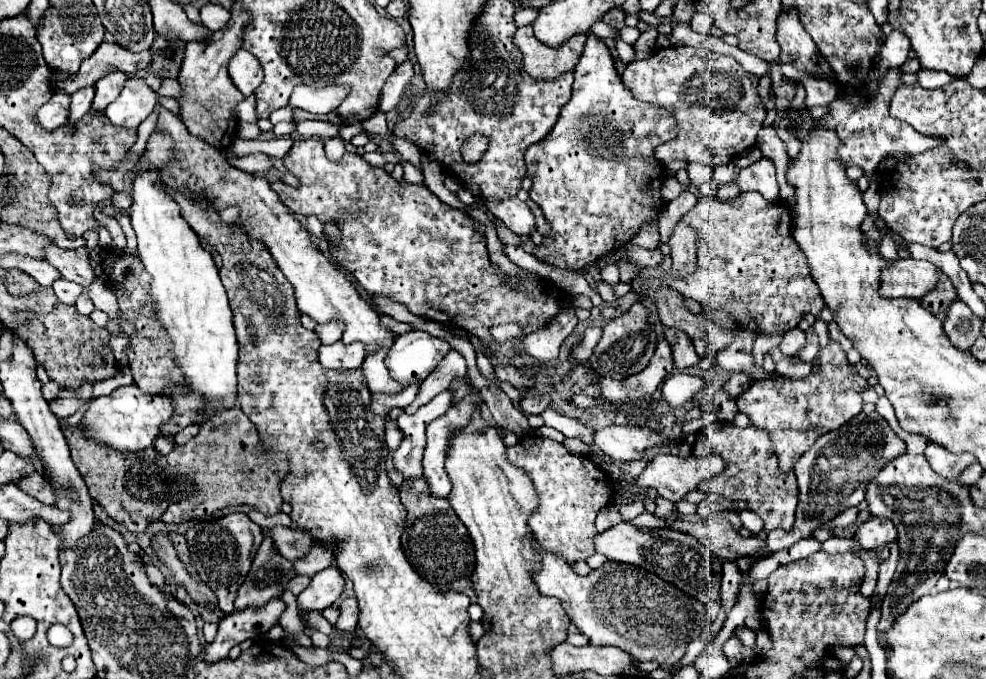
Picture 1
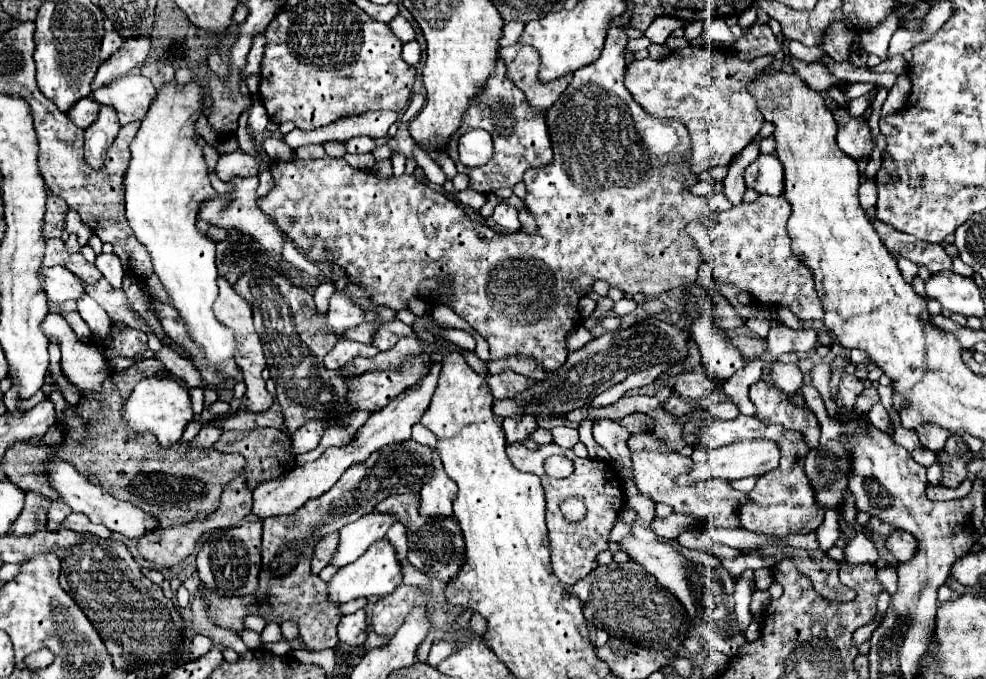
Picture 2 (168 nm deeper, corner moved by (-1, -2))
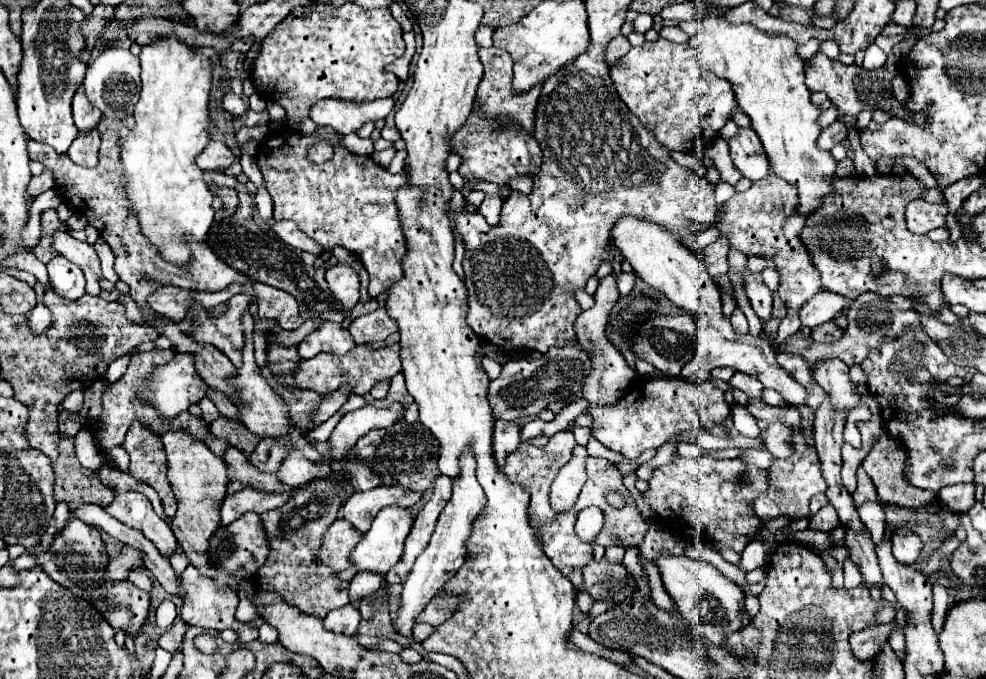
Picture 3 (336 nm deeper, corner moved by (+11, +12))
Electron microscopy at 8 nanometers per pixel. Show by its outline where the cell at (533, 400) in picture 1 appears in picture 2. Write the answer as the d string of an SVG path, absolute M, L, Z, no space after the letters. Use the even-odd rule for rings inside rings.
M517 414L513 418L505 418L503 420L503 430L505 430L505 436L507 436L507 442L513 444L513 442L523 442L529 438L529 434L537 428L537 420L535 416L523 416L523 414Z

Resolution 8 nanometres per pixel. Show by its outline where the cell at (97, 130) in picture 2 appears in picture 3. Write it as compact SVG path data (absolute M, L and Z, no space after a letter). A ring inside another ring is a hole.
M91 130L87 134L77 136L77 140L71 144L67 156L85 168L95 168L97 166L97 152L99 152L99 134L97 130Z

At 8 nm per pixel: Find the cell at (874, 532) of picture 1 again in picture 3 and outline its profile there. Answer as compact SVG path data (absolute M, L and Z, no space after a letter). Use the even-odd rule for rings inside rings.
M903 528L897 534L893 534L891 542L893 542L893 554L901 564L909 566L919 560L923 542L911 528Z

